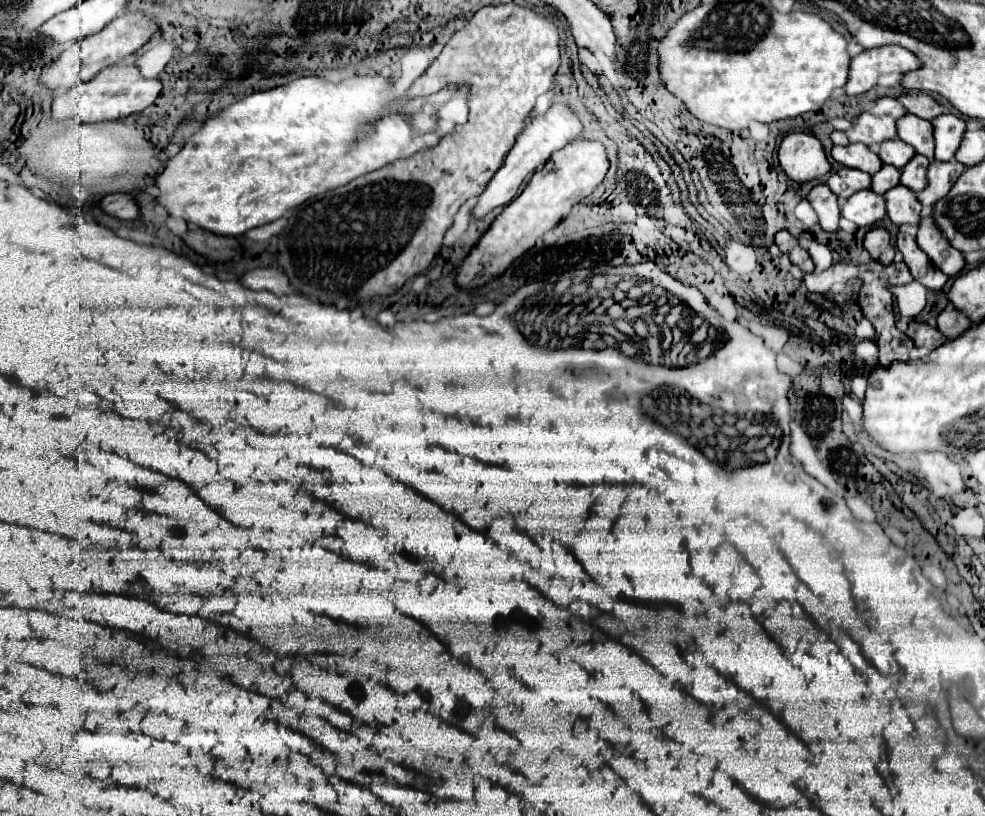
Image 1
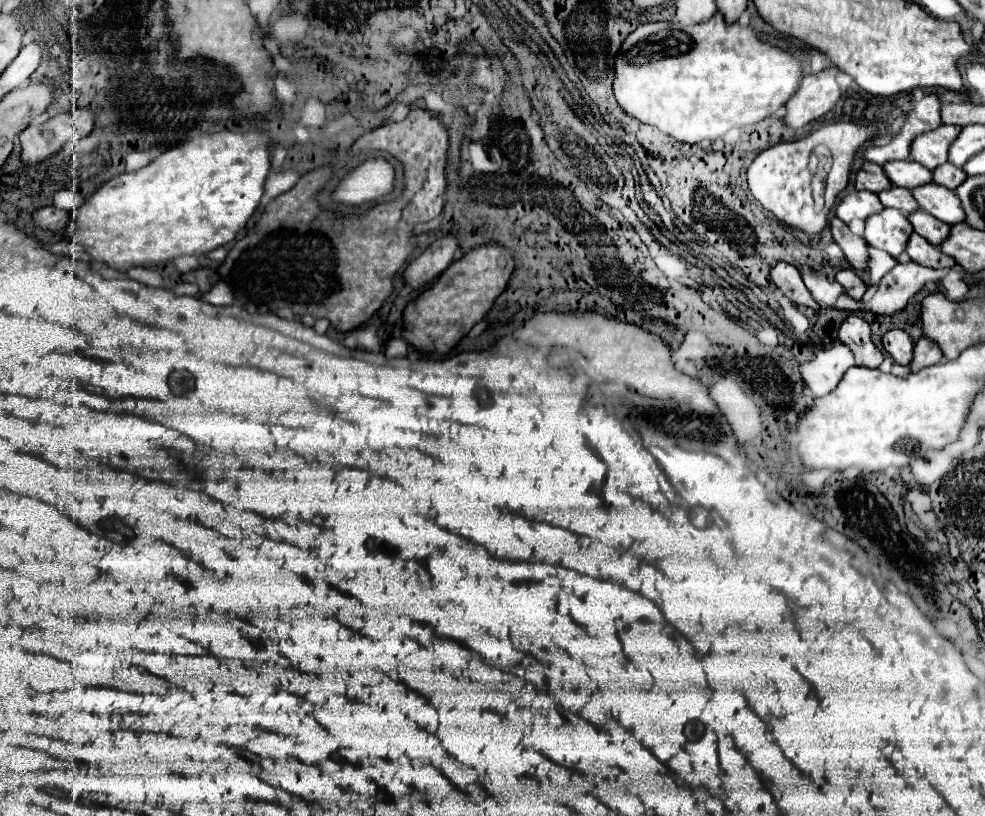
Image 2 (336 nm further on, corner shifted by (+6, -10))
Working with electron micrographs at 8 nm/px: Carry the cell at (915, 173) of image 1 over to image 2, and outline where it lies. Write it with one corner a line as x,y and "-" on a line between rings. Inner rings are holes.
930,182
930,184
924,184
922,188
914,188
912,196
916,198
916,202
920,204
922,210
930,212
938,220
944,220
948,224
958,224
958,222
966,220
964,208
962,208
956,192
952,192
944,186

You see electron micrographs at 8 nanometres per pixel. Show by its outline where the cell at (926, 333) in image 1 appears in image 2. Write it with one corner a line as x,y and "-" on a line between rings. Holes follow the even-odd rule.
890,330
882,336
882,346
884,350
902,366
908,366
912,360
912,350
914,342
904,330

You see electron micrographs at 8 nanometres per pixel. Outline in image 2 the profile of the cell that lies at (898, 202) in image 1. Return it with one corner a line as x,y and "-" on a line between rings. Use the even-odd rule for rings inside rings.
916,210
914,214
908,216
908,220
912,222
914,230
924,236
928,242
940,246
948,236
950,236
950,224
940,222
938,218
934,218
932,214
924,212
924,210

